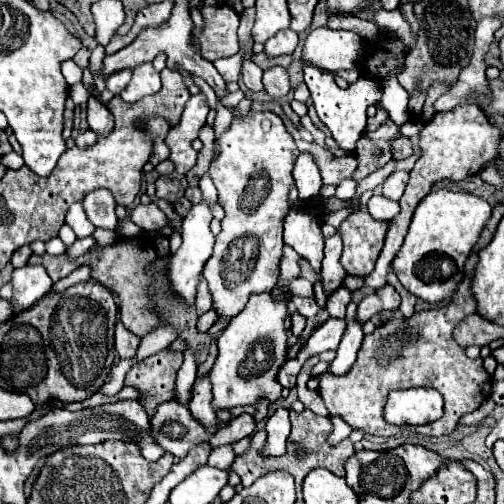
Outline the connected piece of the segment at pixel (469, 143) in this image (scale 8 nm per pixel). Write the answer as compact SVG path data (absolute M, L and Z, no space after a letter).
M460 104L450 112L434 114L434 118L424 124L424 128L420 130L418 136L420 136L418 146L420 146L422 154L416 160L416 164L410 172L410 182L406 186L406 192L400 198L400 212L398 212L398 216L394 216L394 220L390 220L386 244L384 244L380 258L376 260L376 268L370 276L366 276L366 286L374 288L374 290L380 290L386 284L386 274L390 270L390 264L392 264L396 252L400 250L400 246L404 242L408 224L412 220L412 214L414 214L418 202L430 192L430 188L436 182L440 182L444 178L458 182L458 180L478 174L490 160L494 160L498 156L498 142L502 140L500 130L490 126L484 112L480 108L476 108L474 104Z

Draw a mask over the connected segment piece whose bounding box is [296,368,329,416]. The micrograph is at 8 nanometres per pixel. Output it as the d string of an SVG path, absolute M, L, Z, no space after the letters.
M304 368L299 372L296 380L298 399L303 403L305 408L310 409L315 414L329 416L320 394L318 394L318 390L309 390L307 388L307 382L310 378L310 368Z

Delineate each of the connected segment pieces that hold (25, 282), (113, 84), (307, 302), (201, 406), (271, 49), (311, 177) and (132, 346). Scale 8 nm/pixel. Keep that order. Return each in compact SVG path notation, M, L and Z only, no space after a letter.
M26 264L22 268L16 268L12 274L12 284L14 284L12 302L24 310L34 306L52 288L52 280L42 264L34 266Z
M124 68L122 72L114 72L114 76L108 78L108 90L112 94L120 94L128 86L130 76L132 76L132 70L130 68Z
M294 296L292 298L292 304L296 308L298 314L302 314L304 318L314 318L318 314L318 304L314 298L302 298L302 296Z
M198 376L192 388L192 402L188 404L192 416L200 420L208 430L214 430L218 426L216 412L212 408L212 392L210 392L210 378Z
M290 28L280 30L274 38L270 38L264 44L264 52L266 56L280 56L280 54L292 54L294 48L298 46L298 34Z
M300 154L294 166L294 180L296 180L296 188L300 192L300 200L304 202L312 202L322 186L320 180L320 172L318 166L314 164L310 154Z
M118 320L115 327L115 350L121 359L131 359L136 355L140 338L128 331Z

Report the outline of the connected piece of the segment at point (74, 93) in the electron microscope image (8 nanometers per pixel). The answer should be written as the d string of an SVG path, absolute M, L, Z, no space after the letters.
M82 82L70 87L69 97L73 100L76 106L87 103L89 96L90 92Z

